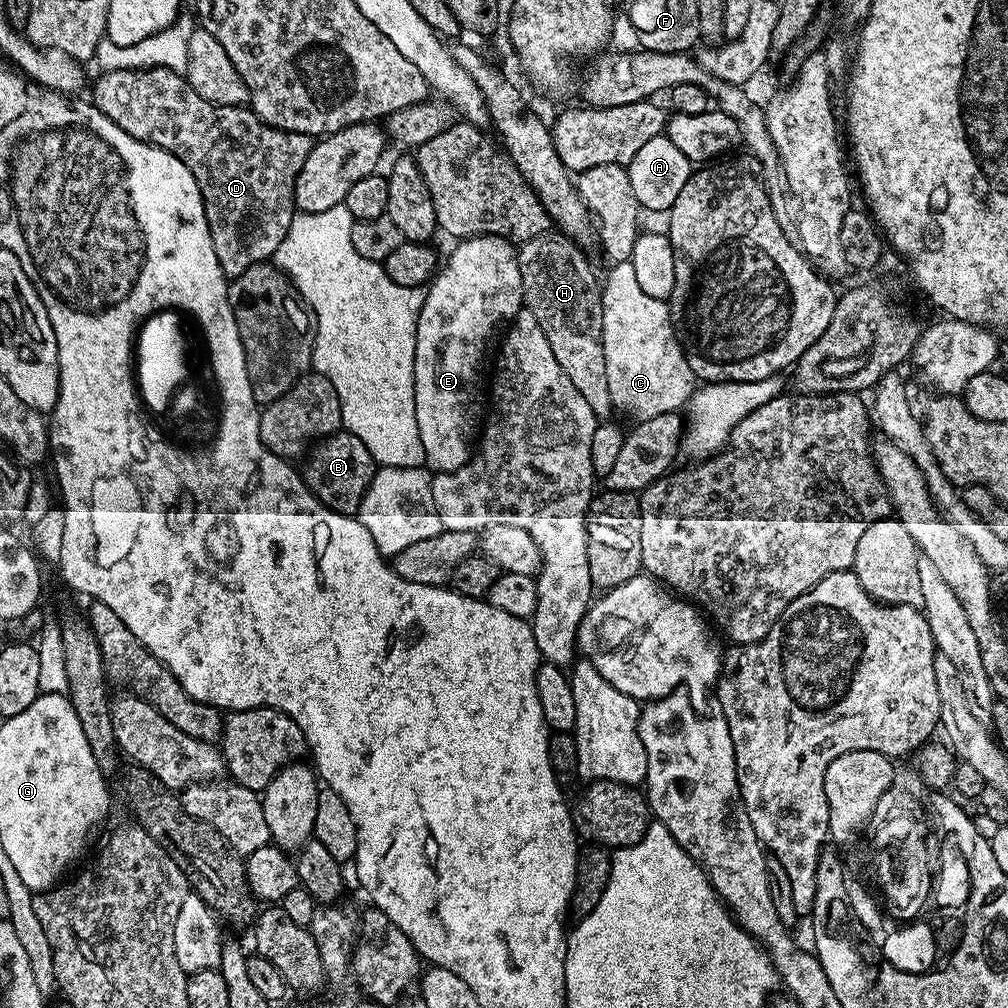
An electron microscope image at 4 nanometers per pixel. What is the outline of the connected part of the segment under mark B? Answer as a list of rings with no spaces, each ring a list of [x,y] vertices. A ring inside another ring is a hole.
[[[347,430],[333,432],[331,436],[323,437],[307,453],[304,462],[304,485],[324,503],[324,507],[329,508],[331,512],[341,512],[343,516],[356,516],[359,513],[360,499],[364,497],[370,482],[376,477],[378,467],[370,450],[362,446],[362,438]]]

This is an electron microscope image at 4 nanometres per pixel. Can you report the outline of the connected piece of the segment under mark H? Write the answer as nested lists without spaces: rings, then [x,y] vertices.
[[[549,230],[523,241],[518,248],[524,304],[538,318],[538,326],[554,350],[554,358],[578,394],[586,398],[597,418],[613,415],[610,385],[606,383],[606,358],[602,346],[602,284],[584,257],[579,243],[559,230]]]

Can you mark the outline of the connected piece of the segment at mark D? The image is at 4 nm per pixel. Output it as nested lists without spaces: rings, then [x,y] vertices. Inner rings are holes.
[[[123,68],[121,72],[101,71],[99,75],[100,77],[97,78],[96,85],[92,88],[92,96],[90,95],[91,103],[95,104],[98,110],[102,110],[102,114],[106,114],[106,118],[110,118],[115,124],[122,126],[122,130],[126,130],[126,134],[130,134],[134,138],[152,145],[154,148],[161,148],[170,154],[174,154],[187,166],[190,174],[194,174],[194,178],[198,182],[198,190],[202,194],[202,202],[206,210],[206,222],[210,230],[214,254],[218,254],[218,262],[222,266],[224,275],[231,278],[242,274],[250,266],[271,261],[276,254],[276,245],[282,242],[282,238],[286,238],[286,234],[290,230],[290,222],[296,208],[296,179],[302,170],[302,162],[306,162],[306,154],[310,154],[314,143],[313,137],[306,134],[298,134],[297,132],[283,132],[280,128],[271,128],[248,106],[218,106],[217,104],[206,102],[206,98],[199,96],[189,86],[187,79],[181,73],[172,72],[168,68],[145,68],[143,70]],[[232,232],[238,239],[245,240],[248,244],[232,244]]]

